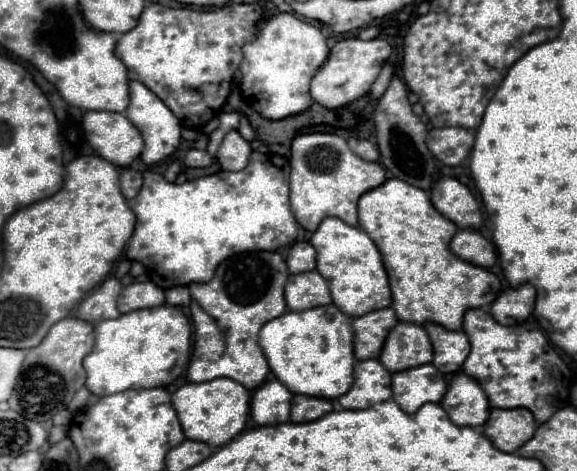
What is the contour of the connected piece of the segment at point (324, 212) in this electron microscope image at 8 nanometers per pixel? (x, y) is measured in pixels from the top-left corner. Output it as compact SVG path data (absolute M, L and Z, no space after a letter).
M312 132L312 134L300 134L292 140L292 156L290 156L290 204L294 218L298 224L310 232L318 228L322 218L326 216L336 216L344 220L350 226L358 224L358 198L366 192L372 190L374 186L380 186L386 180L386 172L378 162L366 162L358 158L346 144L344 138L336 134L322 134L322 132Z

